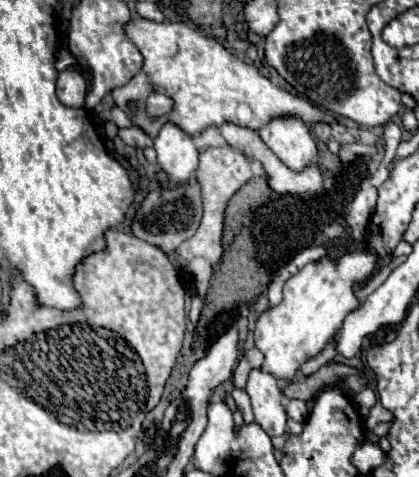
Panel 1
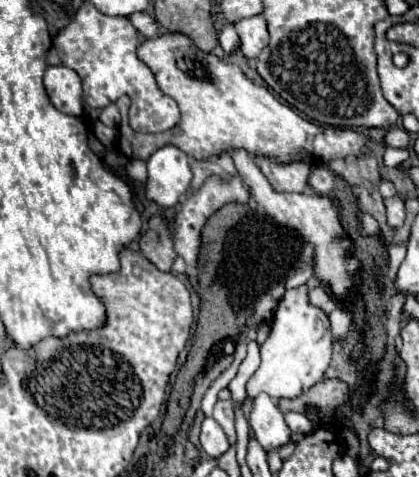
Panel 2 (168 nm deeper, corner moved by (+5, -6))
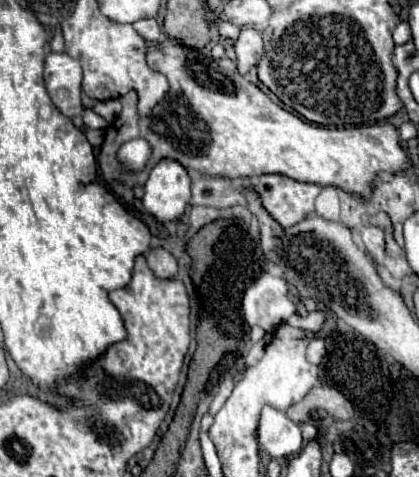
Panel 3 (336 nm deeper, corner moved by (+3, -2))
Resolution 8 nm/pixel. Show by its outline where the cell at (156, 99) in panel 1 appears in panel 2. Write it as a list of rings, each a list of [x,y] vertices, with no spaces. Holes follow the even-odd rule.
[[[82,2],[76,12],[76,22],[80,28],[62,28],[52,44],[62,64],[76,70],[82,78],[84,102],[90,108],[106,108],[126,94],[131,100],[128,118],[134,131],[164,132],[176,126],[180,120],[178,104],[156,86],[152,70],[136,56],[140,34],[132,22],[122,16],[106,16],[90,2]]]

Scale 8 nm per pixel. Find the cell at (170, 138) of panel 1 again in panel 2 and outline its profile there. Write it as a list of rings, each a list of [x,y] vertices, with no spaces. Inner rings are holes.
[[[164,146],[148,160],[146,198],[162,208],[172,208],[178,204],[180,196],[188,192],[190,180],[188,156],[176,146]]]

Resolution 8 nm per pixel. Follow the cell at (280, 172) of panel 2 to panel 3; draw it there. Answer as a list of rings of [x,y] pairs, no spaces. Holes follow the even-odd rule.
[[[264,174],[256,182],[264,208],[282,226],[292,226],[314,212],[314,200],[320,194],[318,184],[298,182],[282,174]]]

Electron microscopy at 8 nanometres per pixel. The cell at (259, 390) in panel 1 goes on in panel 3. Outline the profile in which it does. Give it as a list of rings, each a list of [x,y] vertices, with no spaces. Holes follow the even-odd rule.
[[[264,406],[258,420],[258,442],[272,458],[286,458],[302,448],[302,432],[284,412]]]

